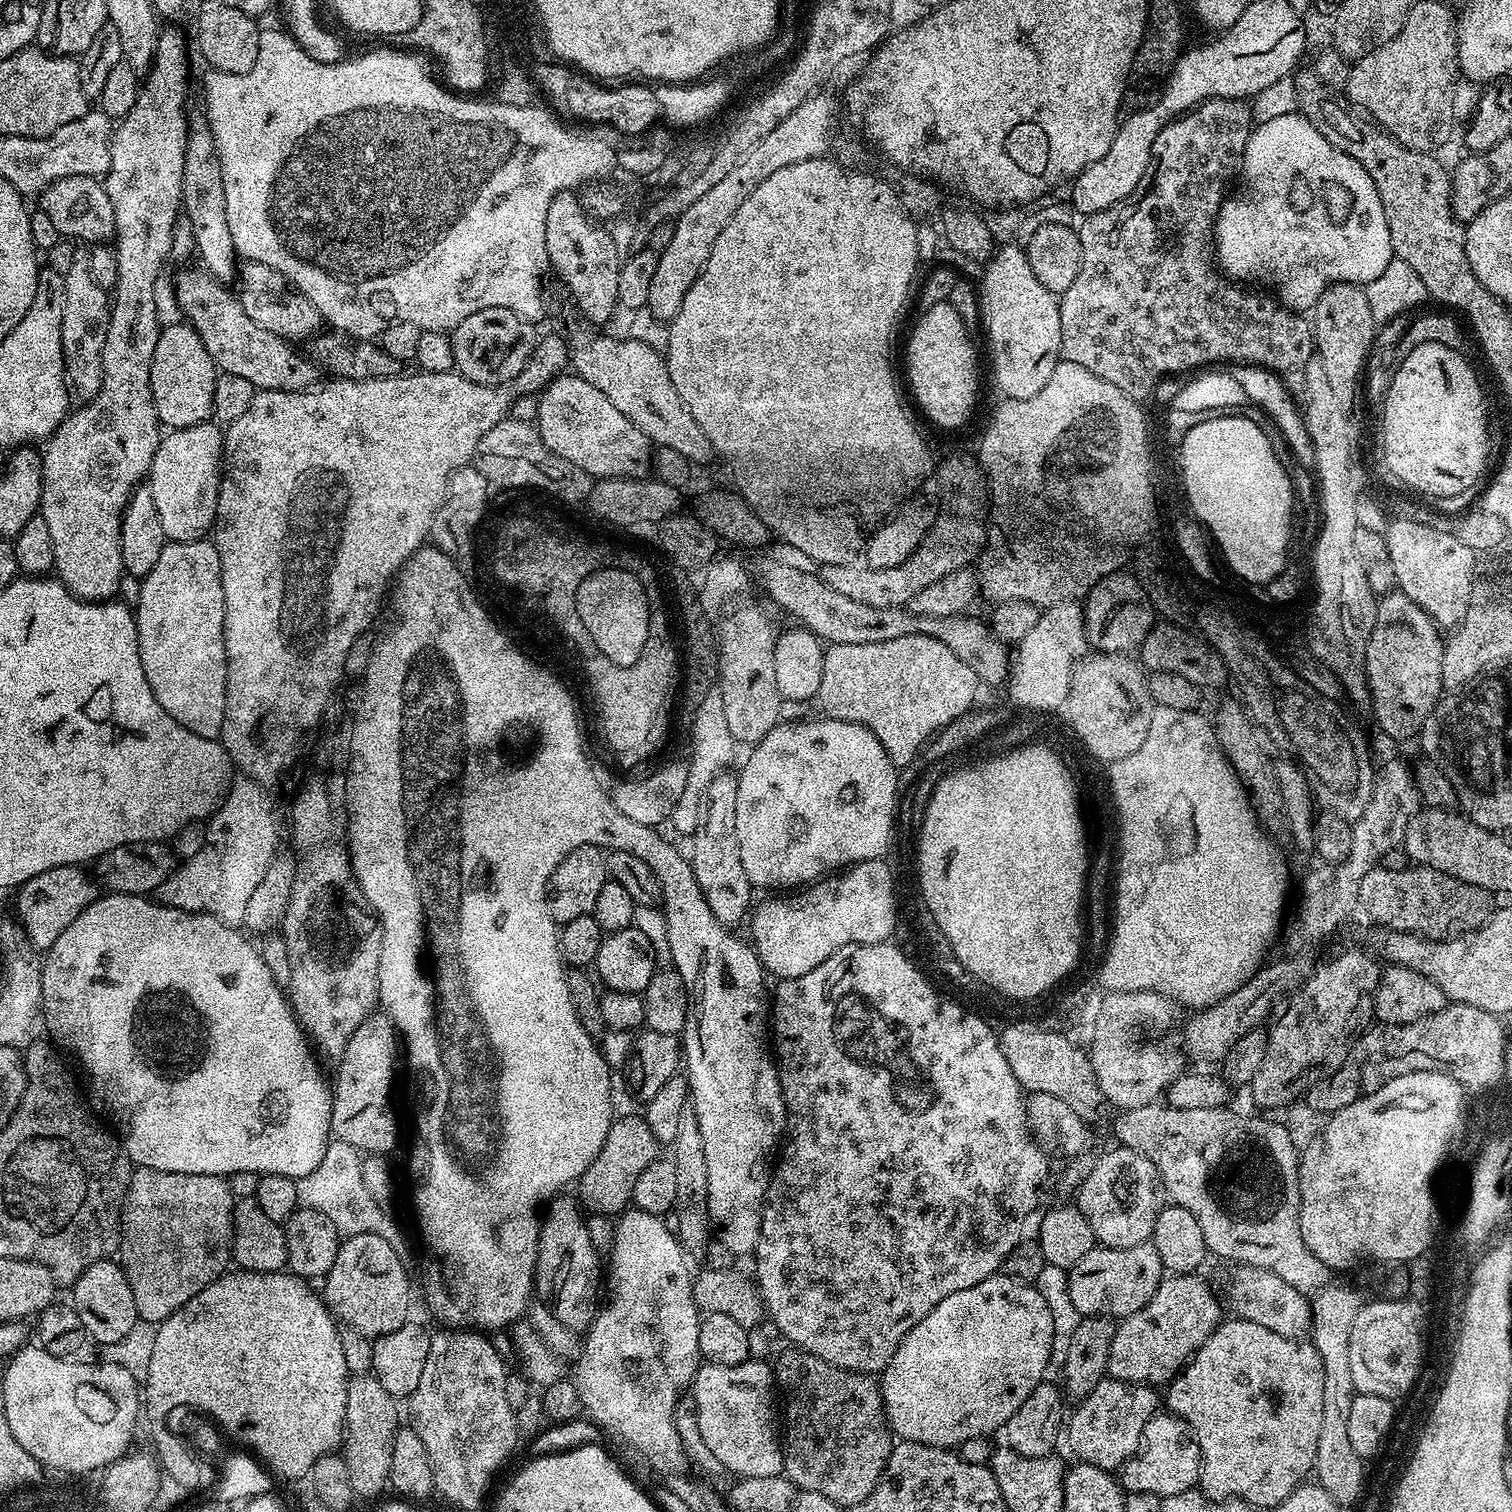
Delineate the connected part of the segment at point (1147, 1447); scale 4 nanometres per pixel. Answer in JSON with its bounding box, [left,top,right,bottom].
[1118,1414,1201,1498]

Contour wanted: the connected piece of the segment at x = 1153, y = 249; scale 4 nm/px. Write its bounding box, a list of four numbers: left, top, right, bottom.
[1059,100,1314,402]

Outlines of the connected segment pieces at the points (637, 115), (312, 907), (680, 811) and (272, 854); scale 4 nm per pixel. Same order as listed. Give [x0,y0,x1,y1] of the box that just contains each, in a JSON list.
[[539,68,661,138],[282,848,384,1062],[670,698,738,837],[155,778,277,925]]

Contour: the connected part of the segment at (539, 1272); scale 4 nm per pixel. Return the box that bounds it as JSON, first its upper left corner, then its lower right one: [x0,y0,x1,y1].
[534,1194,602,1334]

